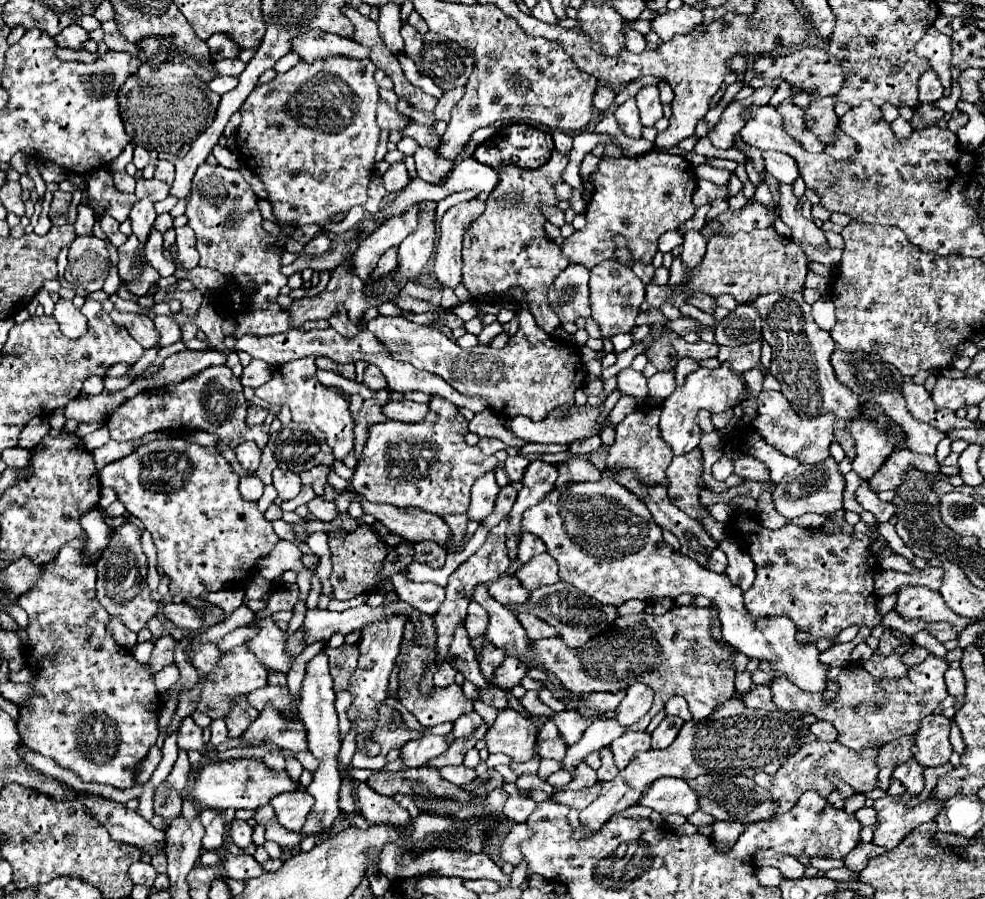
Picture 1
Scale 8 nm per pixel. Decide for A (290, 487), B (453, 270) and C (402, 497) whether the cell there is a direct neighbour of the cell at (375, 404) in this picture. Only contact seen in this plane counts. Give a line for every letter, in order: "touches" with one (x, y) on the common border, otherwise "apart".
A: apart
B: apart
C: touches (368, 434)

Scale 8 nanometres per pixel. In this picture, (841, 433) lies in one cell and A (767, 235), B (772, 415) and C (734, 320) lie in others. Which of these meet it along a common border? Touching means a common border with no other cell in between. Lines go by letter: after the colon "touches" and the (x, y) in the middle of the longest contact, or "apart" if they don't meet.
A: touches (758, 296)
B: touches (810, 417)
C: touches (760, 317)

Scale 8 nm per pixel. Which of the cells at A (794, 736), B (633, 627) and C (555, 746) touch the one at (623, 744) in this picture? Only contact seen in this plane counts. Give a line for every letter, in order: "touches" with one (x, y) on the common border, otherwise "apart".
A: touches (632, 758)
B: touches (623, 733)
C: apart

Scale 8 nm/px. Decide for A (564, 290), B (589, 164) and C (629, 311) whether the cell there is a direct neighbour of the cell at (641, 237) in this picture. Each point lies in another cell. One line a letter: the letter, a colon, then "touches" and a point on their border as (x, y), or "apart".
A: touches (581, 265)
B: touches (595, 170)
C: touches (602, 262)

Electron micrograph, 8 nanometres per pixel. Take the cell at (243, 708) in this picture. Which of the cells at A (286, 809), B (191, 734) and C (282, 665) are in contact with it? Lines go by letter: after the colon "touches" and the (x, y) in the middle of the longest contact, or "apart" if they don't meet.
A: apart
B: apart
C: apart

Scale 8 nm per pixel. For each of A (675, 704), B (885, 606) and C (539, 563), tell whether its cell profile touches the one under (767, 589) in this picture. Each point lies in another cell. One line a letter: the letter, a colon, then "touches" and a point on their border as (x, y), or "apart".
A: apart
B: touches (876, 608)
C: apart

